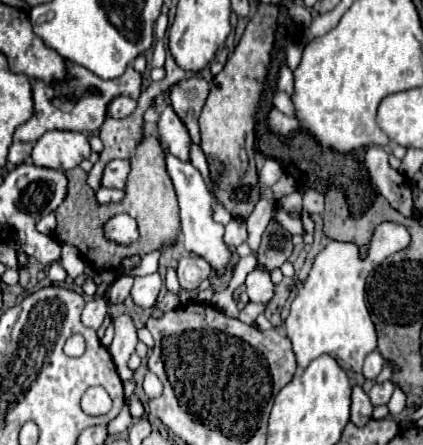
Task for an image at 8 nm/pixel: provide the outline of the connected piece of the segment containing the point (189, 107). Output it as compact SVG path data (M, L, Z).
M190 77L180 81L172 91L170 91L170 101L178 117L184 121L184 125L190 131L190 137L196 145L200 145L200 129L198 129L198 117L200 111L208 99L210 87L202 77Z

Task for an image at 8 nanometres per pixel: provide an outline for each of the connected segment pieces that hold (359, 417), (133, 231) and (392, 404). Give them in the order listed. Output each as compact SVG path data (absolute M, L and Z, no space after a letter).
M354 385L352 387L352 421L356 425L366 425L370 419L370 413L372 413L372 403L368 393L360 385Z
M124 213L112 217L104 229L106 229L108 239L122 243L122 245L128 245L128 243L136 241L136 237L139 237L136 221L130 215L124 215Z
M398 386L395 387L391 399L388 401L388 409L390 409L392 415L402 413L406 409L406 395L404 395L404 391Z

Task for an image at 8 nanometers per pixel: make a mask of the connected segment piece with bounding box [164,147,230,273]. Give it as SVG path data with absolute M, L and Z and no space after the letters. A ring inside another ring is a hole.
M164 147L166 151L166 167L168 167L168 175L174 183L174 189L176 189L176 195L178 195L178 205L180 205L180 223L182 223L182 243L184 247L190 251L190 253L196 253L200 257L204 257L218 273L224 273L224 269L228 267L228 261L230 261L230 249L224 245L222 241L222 235L224 235L224 225L216 223L212 219L212 209L210 209L210 203L212 203L212 195L210 191L206 189L198 169L192 165L192 163L182 163L180 159L176 159L174 155L168 153L168 149Z

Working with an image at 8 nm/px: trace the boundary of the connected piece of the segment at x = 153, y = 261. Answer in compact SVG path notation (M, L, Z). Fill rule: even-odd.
M162 245L160 249L156 249L156 251L150 251L144 259L142 259L142 265L138 267L138 269L134 269L134 271L128 271L130 275L144 275L144 273L154 273L154 271L158 271L158 259L160 259L160 255L164 253L164 249L168 249L168 245Z

